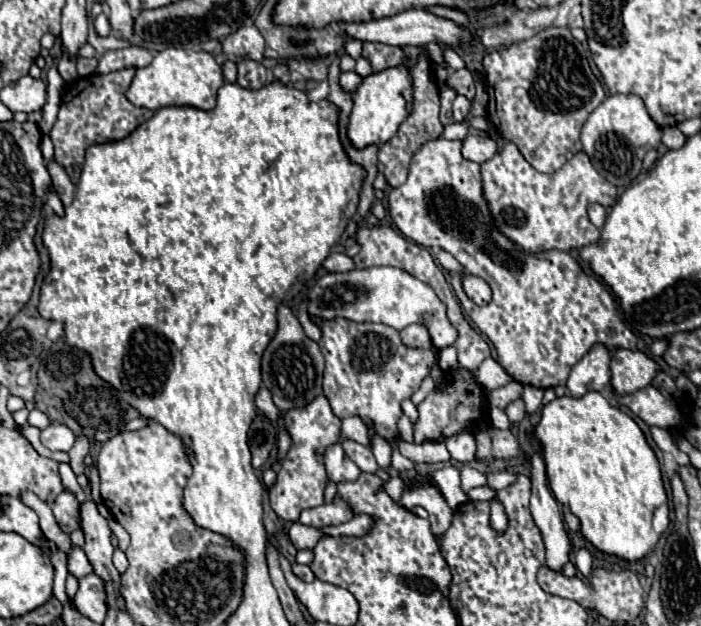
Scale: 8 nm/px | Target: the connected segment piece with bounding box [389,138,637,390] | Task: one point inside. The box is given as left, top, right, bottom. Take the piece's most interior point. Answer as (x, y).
(545, 315)

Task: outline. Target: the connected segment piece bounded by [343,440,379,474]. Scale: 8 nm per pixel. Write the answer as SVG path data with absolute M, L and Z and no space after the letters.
M345 440L345 442L343 442L343 450L345 450L345 454L359 466L361 472L371 472L371 474L375 474L375 472L379 470L379 466L377 466L377 462L375 462L375 456L373 456L373 452L371 452L369 446L361 446L361 444L353 442L353 440Z

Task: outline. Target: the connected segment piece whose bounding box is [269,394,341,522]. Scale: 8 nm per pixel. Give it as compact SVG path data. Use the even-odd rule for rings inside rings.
M321 394L303 408L293 408L285 412L285 426L293 438L293 444L281 464L277 474L277 484L269 490L271 508L285 522L297 522L301 510L315 508L323 504L323 492L327 486L325 466L321 454L327 446L337 444L341 438L341 420L333 414L329 400Z

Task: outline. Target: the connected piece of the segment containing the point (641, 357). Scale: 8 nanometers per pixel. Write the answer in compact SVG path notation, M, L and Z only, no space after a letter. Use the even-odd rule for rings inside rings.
M613 350L611 352L611 388L617 396L633 394L651 384L659 366L643 352Z

